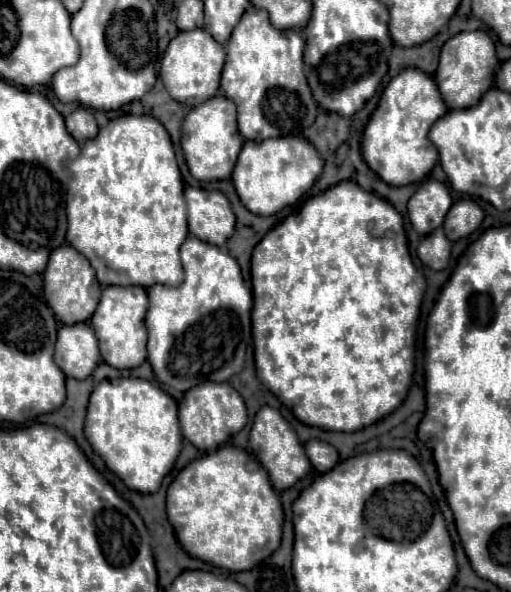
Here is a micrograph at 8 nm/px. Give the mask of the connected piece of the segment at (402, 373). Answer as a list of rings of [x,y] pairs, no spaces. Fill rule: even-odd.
[[[345,180],[337,186],[327,188],[325,192],[309,198],[301,210],[301,230],[269,230],[265,238],[255,246],[251,256],[251,282],[253,282],[253,342],[255,342],[255,368],[259,380],[307,426],[337,430],[337,432],[355,432],[361,430],[383,416],[391,414],[407,396],[413,368],[415,368],[415,324],[419,316],[419,306],[425,294],[425,276],[415,268],[409,256],[407,238],[369,238],[369,230],[403,230],[403,218],[397,210],[375,192],[359,188],[355,182]]]

